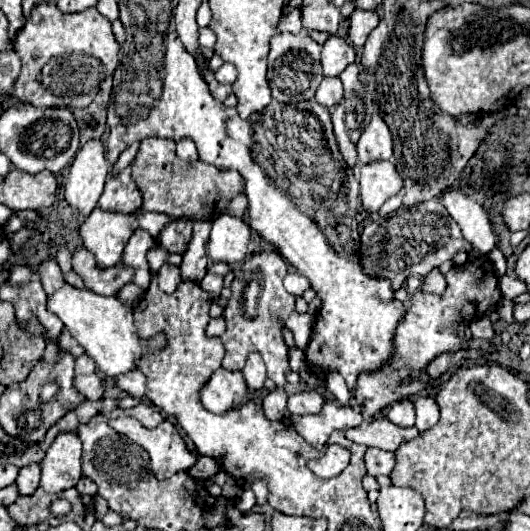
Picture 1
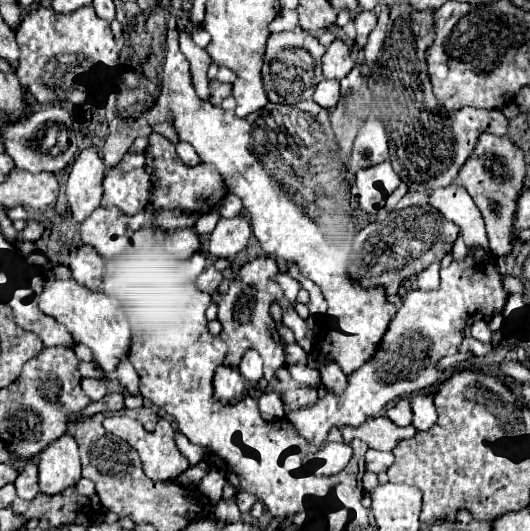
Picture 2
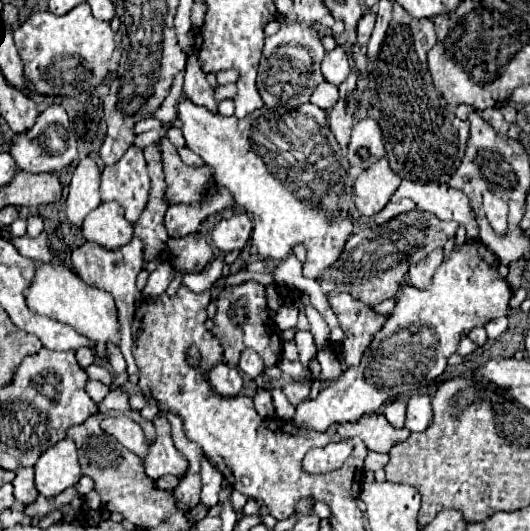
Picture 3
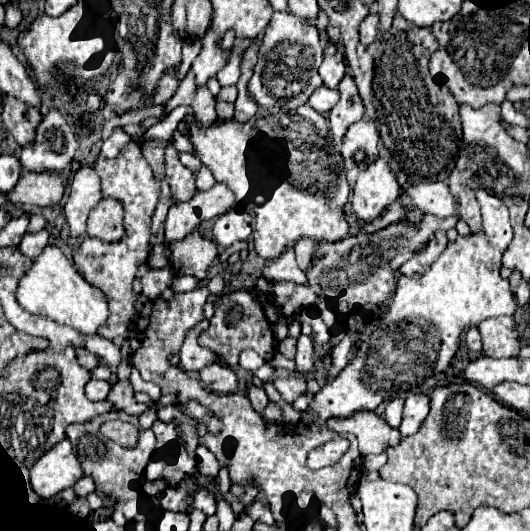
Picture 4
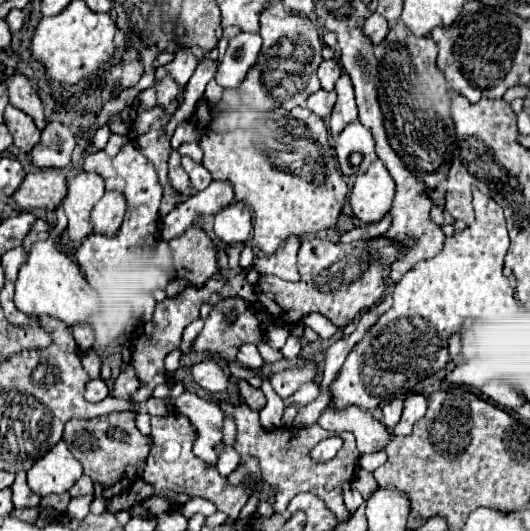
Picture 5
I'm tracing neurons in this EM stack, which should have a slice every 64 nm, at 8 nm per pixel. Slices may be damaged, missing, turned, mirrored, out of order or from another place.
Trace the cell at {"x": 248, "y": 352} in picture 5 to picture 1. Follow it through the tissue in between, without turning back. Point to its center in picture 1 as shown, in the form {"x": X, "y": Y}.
{"x": 255, "y": 372}

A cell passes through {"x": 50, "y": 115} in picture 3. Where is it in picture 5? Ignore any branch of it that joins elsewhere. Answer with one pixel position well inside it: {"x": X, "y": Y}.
{"x": 56, "y": 145}

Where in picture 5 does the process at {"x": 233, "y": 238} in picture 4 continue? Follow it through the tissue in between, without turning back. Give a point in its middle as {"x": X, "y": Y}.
{"x": 234, "y": 225}

